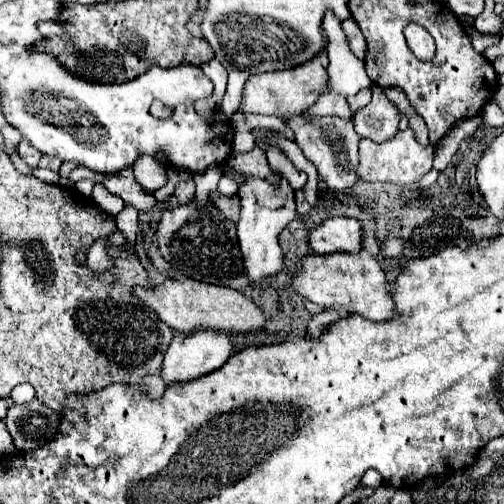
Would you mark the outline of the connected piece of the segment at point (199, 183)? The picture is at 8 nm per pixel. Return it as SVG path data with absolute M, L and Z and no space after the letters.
M212 165L203 173L195 174L193 180L196 185L196 192L193 201L208 204L210 201L209 194L217 189L221 176L221 165Z

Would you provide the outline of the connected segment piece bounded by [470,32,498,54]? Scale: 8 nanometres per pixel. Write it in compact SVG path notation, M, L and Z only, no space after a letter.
M474 32L470 38L472 38L472 46L474 46L474 50L476 50L476 52L480 52L480 54L482 54L482 52L484 52L488 46L492 46L492 44L498 44L498 38L494 38L494 36L488 36L488 34L486 34L486 36L482 36L482 34Z

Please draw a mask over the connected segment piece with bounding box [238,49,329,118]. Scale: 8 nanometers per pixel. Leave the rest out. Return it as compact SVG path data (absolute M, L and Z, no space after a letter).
M324 49L296 68L288 68L280 72L262 72L262 74L250 76L244 86L244 94L242 94L242 102L238 110L244 114L272 114L280 118L298 116L318 100L320 92L324 90L324 84L328 84L328 78L326 78L328 65L327 50Z

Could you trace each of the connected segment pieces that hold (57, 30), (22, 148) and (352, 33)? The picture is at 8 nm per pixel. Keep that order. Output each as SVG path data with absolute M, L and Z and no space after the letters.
M44 22L44 24L40 24L40 28L38 28L46 38L60 38L60 36L64 36L66 34L66 30L60 26L60 24L52 24L52 22Z
M22 140L22 142L20 142L18 152L20 152L20 158L22 158L24 162L28 162L28 164L36 164L36 162L40 160L40 156L42 156L34 146L28 144L28 140Z
M348 18L348 20L344 22L344 32L346 32L346 36L348 36L348 44L350 44L352 52L356 54L356 58L364 60L364 54L366 54L366 40L364 40L364 36L362 36L358 24L356 24L352 18Z

